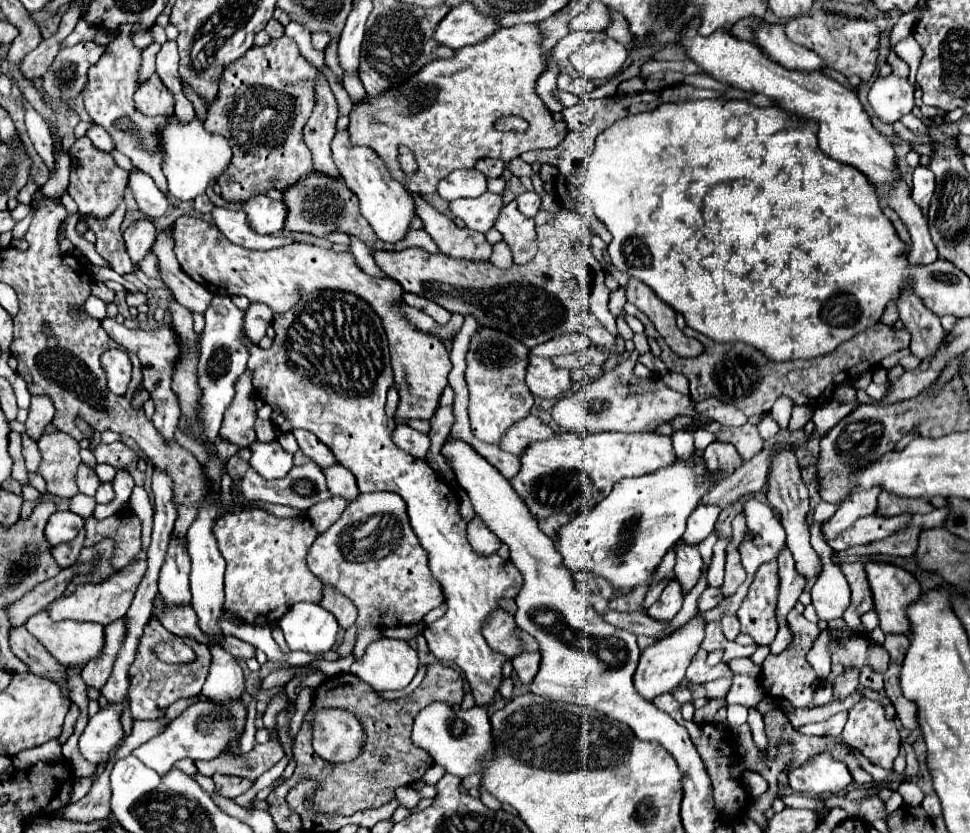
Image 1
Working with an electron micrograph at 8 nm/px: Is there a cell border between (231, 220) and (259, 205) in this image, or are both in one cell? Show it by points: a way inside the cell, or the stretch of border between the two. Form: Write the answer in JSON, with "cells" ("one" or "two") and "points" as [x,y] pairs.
{"cells":"two","points":[[215,206],[244,211],[248,217],[249,227],[252,227],[253,231],[261,235],[275,235]]}

